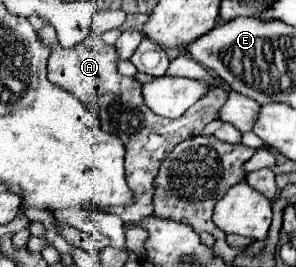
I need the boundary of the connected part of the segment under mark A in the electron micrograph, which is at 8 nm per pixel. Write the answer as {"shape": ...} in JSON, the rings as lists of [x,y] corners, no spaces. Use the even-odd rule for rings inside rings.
{"shape":[[[45,24],[41,30],[37,30],[39,40],[51,48],[51,56],[47,60],[47,76],[53,84],[65,88],[71,92],[77,100],[85,104],[85,108],[97,116],[103,130],[109,134],[115,134],[123,140],[127,158],[125,158],[125,174],[127,184],[135,194],[135,202],[125,208],[111,208],[111,214],[119,214],[125,222],[137,222],[149,214],[153,214],[153,178],[157,176],[157,170],[165,156],[173,150],[175,144],[179,144],[185,138],[199,136],[203,128],[217,120],[217,114],[221,106],[227,102],[227,92],[221,88],[211,88],[207,96],[199,98],[179,120],[161,118],[155,116],[145,104],[143,104],[143,92],[141,82],[129,76],[119,74],[117,70],[117,52],[113,44],[105,44],[99,34],[89,34],[83,42],[79,42],[73,48],[63,48],[57,42],[55,28],[51,24]]]}

